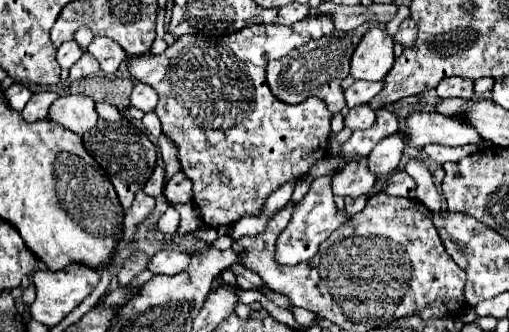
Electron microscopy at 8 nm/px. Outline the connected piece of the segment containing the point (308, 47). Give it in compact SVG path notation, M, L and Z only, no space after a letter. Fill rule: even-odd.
M366 22L360 28L350 30L350 32L334 30L332 34L328 34L324 38L318 38L318 40L312 40L312 42L300 46L300 50L292 50L292 54L284 56L282 60L270 62L266 68L266 74L268 74L266 78L268 78L268 86L270 86L272 94L286 104L300 104L304 98L316 96L322 102L326 102L326 106L330 108L332 114L338 114L346 106L344 90L342 90L340 82L350 70L350 58L352 58L354 46L360 42L362 34L370 28L374 28L372 22Z

